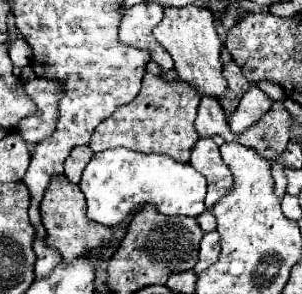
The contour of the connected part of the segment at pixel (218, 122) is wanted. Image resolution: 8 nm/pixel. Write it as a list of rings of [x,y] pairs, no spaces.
[[[207,95],[201,97],[199,113],[197,113],[197,119],[195,119],[195,129],[197,129],[199,137],[221,135],[225,141],[233,139],[221,103],[213,97],[207,97]]]

